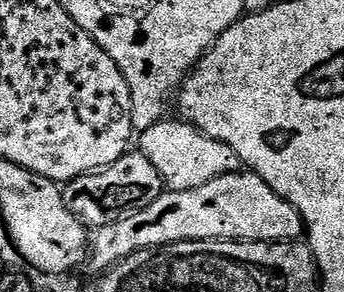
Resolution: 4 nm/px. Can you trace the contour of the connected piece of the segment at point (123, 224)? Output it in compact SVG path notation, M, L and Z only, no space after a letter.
M251 171L227 173L218 179L210 179L210 183L202 183L202 187L194 187L190 191L165 191L161 193L150 207L142 207L136 213L110 223L101 225L91 234L90 248L86 253L86 269L92 275L108 272L112 266L126 259L131 253L143 249L161 249L164 245L173 245L183 241L265 241L266 243L296 243L305 236L306 230L302 215L278 191L274 191Z

